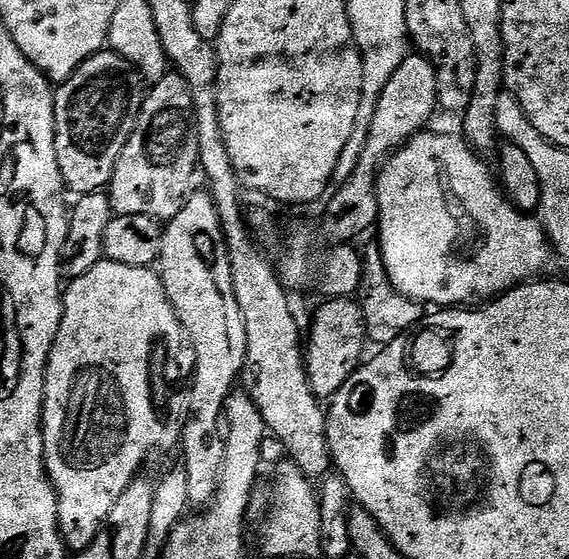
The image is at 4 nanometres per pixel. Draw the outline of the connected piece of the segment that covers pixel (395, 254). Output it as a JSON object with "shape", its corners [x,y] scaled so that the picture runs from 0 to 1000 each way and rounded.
{"shape":[[[742,236],[729,245],[719,249],[696,272],[685,274],[680,288],[671,295],[659,327],[663,343],[663,370],[670,374],[663,381],[661,417],[670,417],[670,435],[666,445],[670,449],[670,463],[677,474],[677,485],[684,496],[684,504],[708,530],[715,530],[726,540],[752,544],[763,540],[768,551],[810,551],[819,544],[831,544],[837,533],[852,533],[851,537],[865,537],[891,519],[900,519],[910,508],[921,508],[944,490],[968,463],[968,442],[965,428],[958,415],[958,406],[942,388],[931,386],[928,381],[907,376],[900,361],[893,360],[886,340],[880,338],[875,320],[845,292],[847,277],[833,268],[815,245],[803,243],[794,247],[789,240],[754,240],[756,236]]]}

